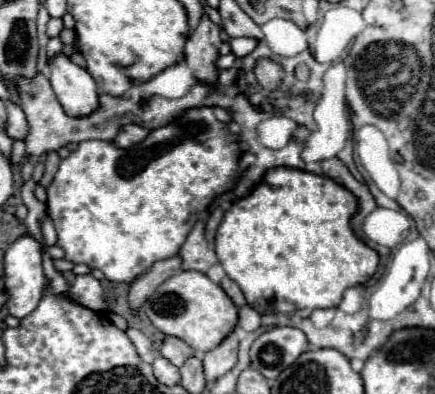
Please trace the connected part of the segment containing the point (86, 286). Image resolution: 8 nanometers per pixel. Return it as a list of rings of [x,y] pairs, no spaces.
[[[91,274],[77,276],[75,282],[69,288],[69,294],[75,302],[79,302],[79,304],[83,304],[91,310],[97,310],[97,312],[107,312],[109,310],[109,306],[105,302],[105,296],[103,296],[103,288],[101,288],[99,280],[93,278]]]

